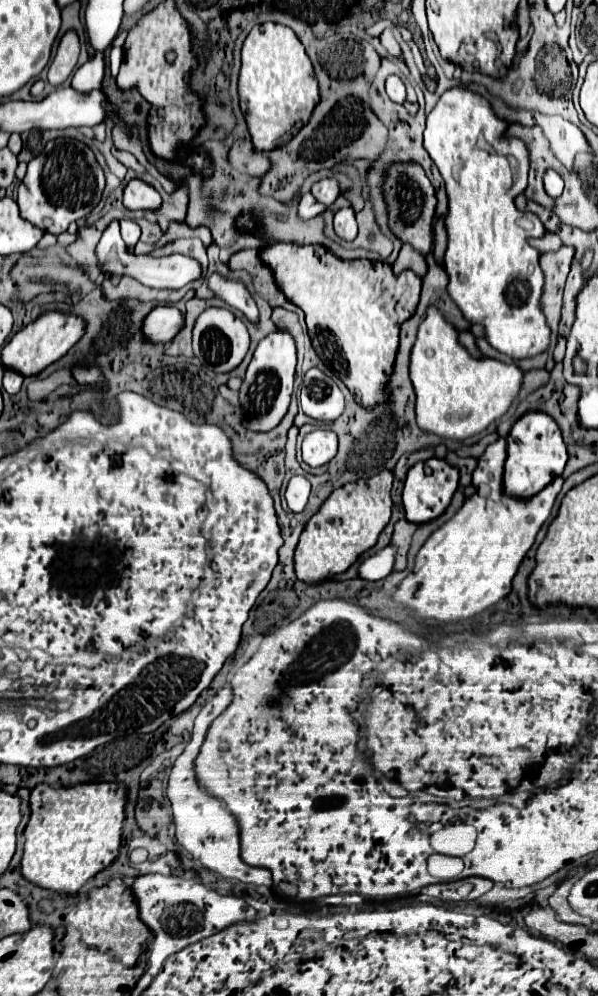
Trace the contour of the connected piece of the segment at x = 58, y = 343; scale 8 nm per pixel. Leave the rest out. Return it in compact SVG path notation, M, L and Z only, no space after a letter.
M59 311L45 313L37 321L23 327L19 333L13 335L13 339L3 347L1 351L1 365L5 369L15 369L17 373L23 373L23 377L39 375L45 367L61 359L83 335L83 319L81 317L67 317Z

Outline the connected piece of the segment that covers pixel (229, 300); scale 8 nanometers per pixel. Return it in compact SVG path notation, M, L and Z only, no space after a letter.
M211 275L209 277L209 287L217 293L217 297L221 297L227 305L239 309L251 323L259 321L259 311L257 305L253 301L253 297L249 295L249 291L239 283L239 281L231 281L225 279L221 275Z

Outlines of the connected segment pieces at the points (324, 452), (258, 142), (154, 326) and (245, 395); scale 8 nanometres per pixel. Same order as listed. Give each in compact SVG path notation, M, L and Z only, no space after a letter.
M311 431L303 443L301 443L301 451L303 451L303 461L309 467L321 467L325 463L329 463L335 453L337 453L337 435L333 431Z
M265 23L251 29L241 51L239 95L241 109L255 149L271 151L287 143L297 131L307 125L315 105L319 103L319 83L307 51L297 35L277 23Z
M161 305L155 307L143 321L141 333L147 343L169 343L179 333L183 325L183 315L173 305Z
M275 331L257 345L255 355L247 367L245 379L239 387L239 403L243 409L245 429L255 433L267 433L281 423L291 401L295 363L297 363L297 349L293 337L287 331Z

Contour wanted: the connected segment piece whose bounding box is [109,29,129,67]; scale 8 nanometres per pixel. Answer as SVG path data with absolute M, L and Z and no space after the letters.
M121 29L121 33L117 35L117 39L113 41L113 49L109 51L109 67L117 67L121 63L121 57L123 57L123 43L125 43L125 37L127 37L129 29Z

